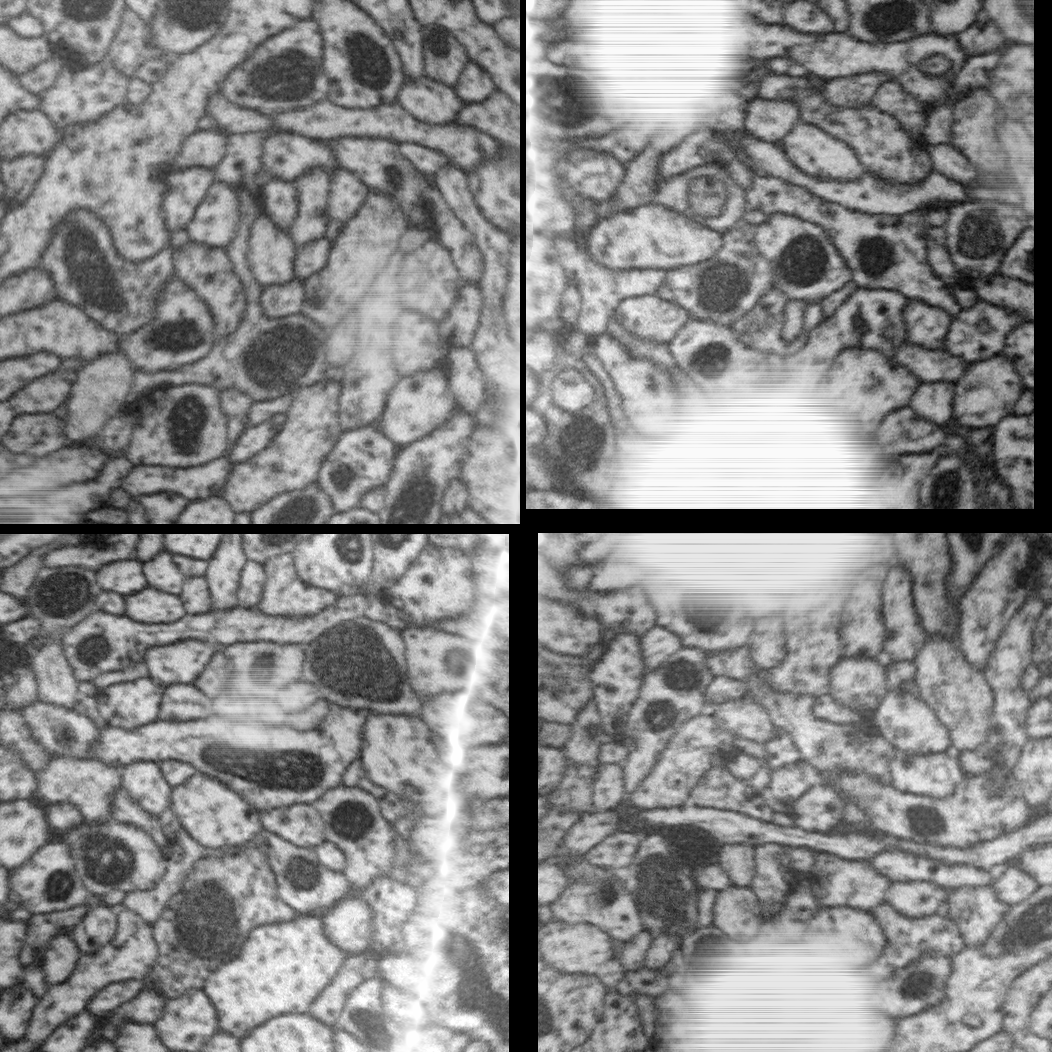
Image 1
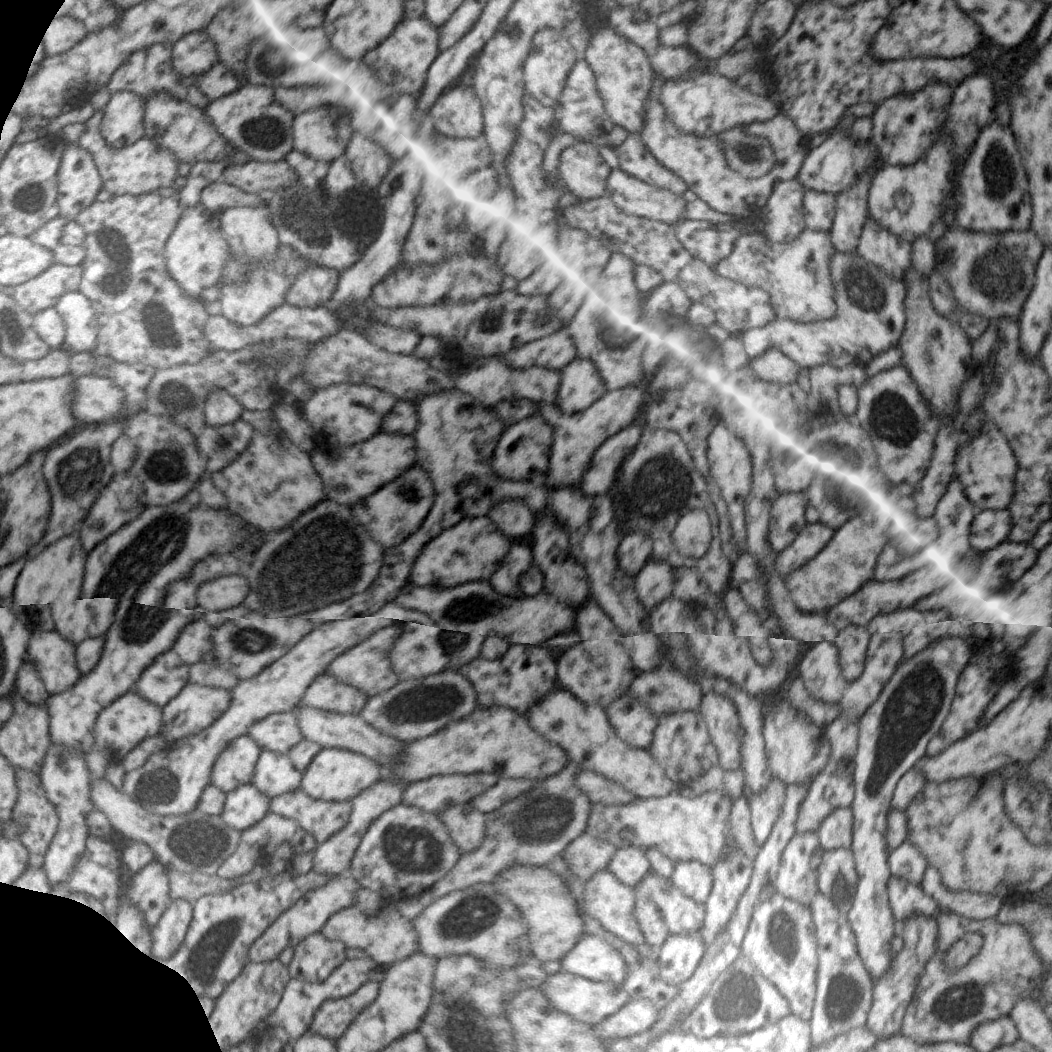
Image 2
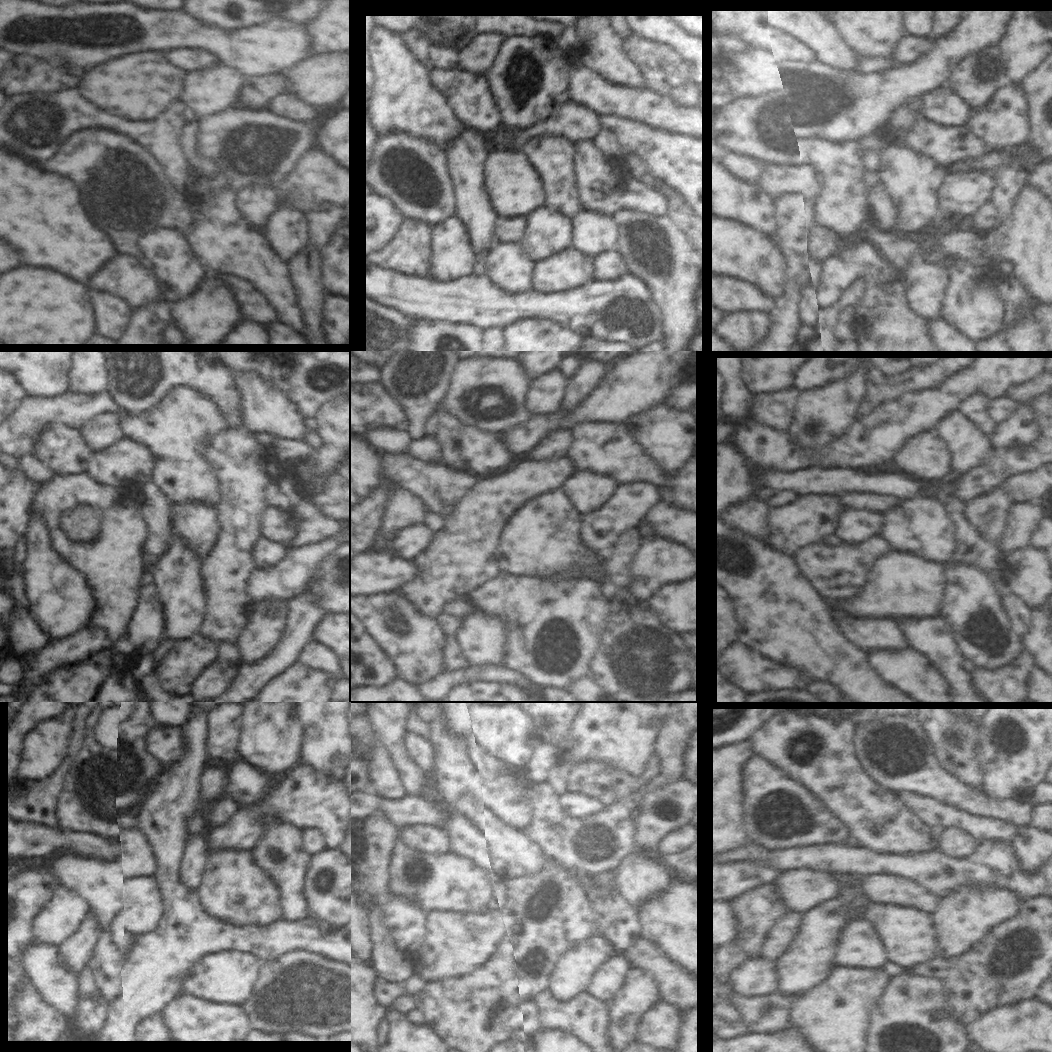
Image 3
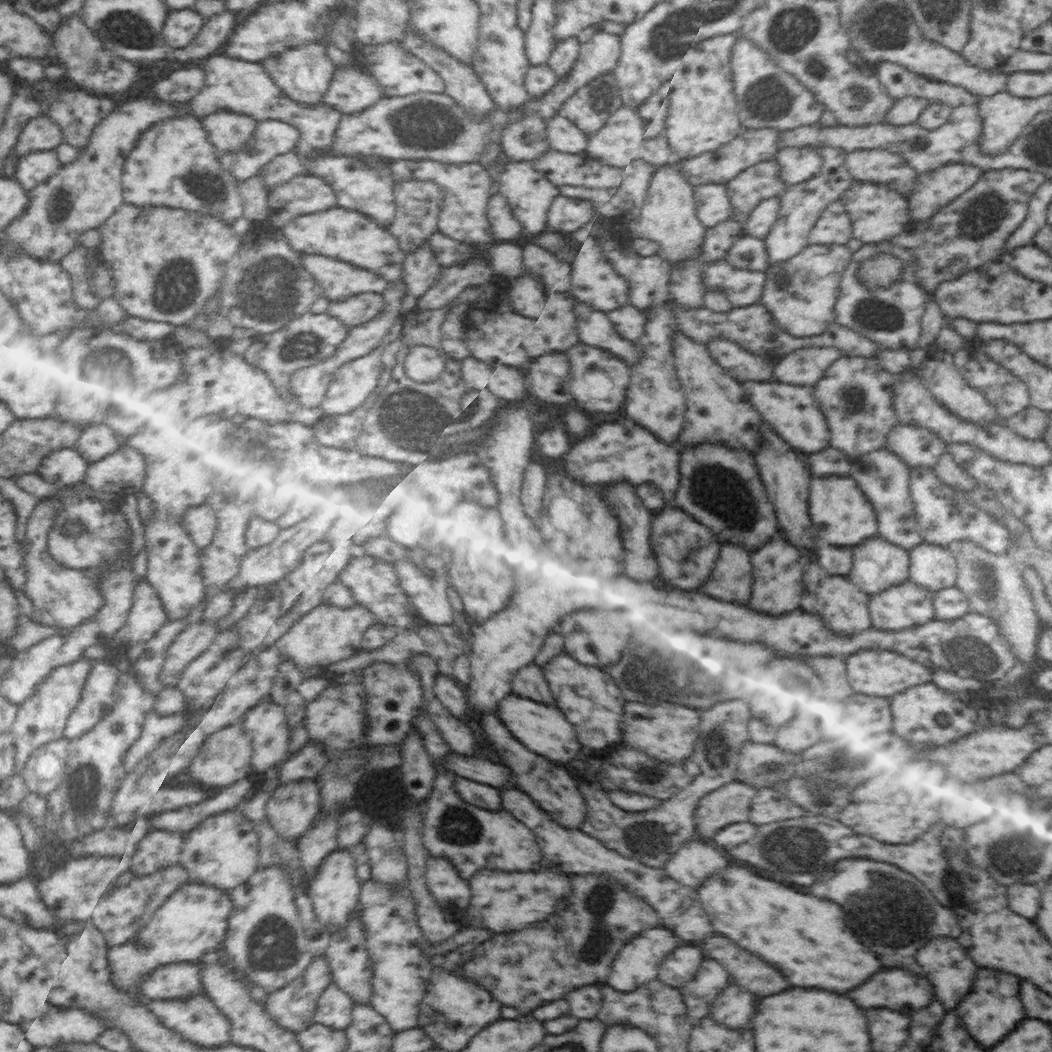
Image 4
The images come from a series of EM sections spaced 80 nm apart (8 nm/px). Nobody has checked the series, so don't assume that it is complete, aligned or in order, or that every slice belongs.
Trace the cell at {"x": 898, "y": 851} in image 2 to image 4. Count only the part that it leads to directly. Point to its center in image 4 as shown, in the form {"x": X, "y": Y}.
{"x": 539, "y": 41}

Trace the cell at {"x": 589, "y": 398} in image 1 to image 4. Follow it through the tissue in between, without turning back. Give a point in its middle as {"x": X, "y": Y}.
{"x": 423, "y": 365}

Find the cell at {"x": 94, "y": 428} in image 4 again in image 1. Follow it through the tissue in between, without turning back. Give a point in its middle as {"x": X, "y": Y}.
{"x": 934, "y": 401}

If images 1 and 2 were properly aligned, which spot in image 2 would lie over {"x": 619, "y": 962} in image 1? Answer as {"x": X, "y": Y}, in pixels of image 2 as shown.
{"x": 202, "y": 204}

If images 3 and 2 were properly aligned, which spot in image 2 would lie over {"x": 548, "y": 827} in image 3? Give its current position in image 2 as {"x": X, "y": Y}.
{"x": 223, "y": 377}

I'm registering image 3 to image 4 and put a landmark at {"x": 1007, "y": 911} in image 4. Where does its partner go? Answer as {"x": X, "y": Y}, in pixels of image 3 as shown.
{"x": 239, "y": 205}

